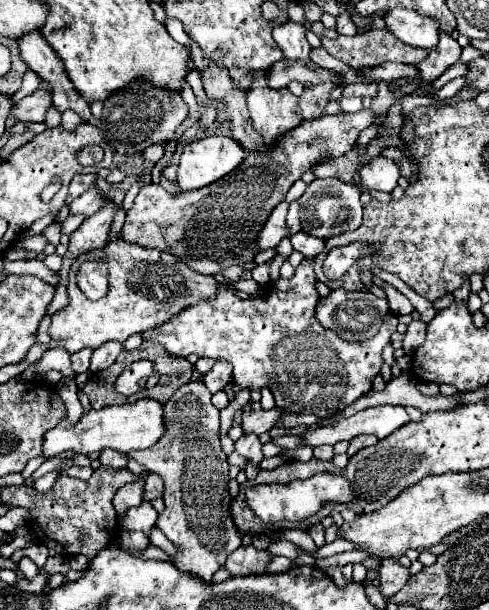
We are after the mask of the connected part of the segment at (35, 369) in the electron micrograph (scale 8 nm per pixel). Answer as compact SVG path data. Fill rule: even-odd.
M60 347L46 351L44 357L40 361L36 361L34 365L30 365L20 377L26 379L26 381L32 381L38 375L46 375L50 369L60 371L64 377L72 377L72 379L76 377L74 369L70 367L70 355L66 353L66 349L60 349Z

